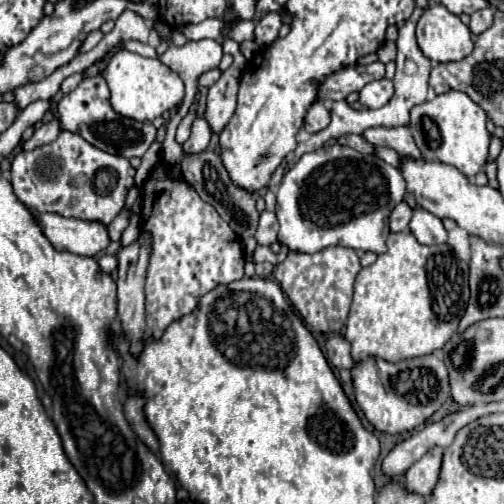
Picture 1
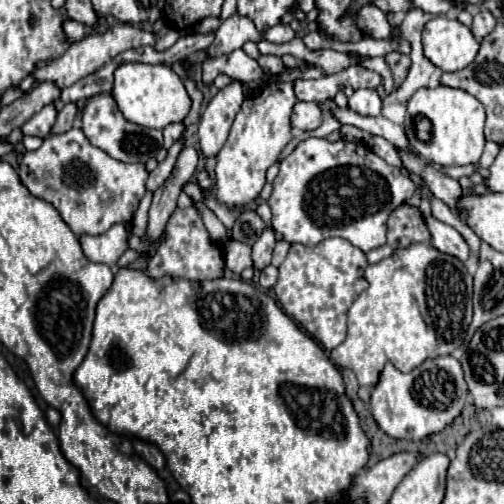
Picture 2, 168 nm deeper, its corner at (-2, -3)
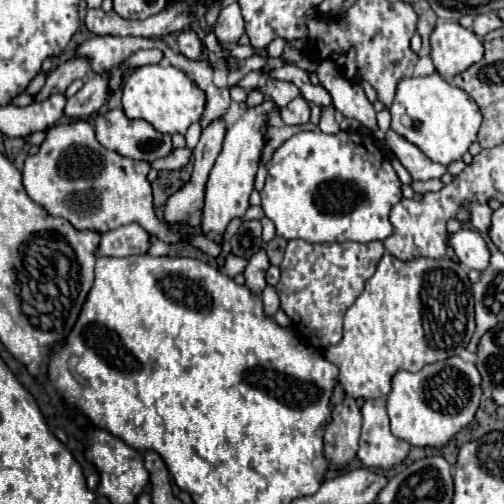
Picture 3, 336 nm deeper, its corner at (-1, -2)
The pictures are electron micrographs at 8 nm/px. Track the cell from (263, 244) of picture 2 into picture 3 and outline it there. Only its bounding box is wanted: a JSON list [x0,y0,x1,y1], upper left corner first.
[245,250,269,296]

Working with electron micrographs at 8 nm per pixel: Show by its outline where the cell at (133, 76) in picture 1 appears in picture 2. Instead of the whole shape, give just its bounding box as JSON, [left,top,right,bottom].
[112,63,190,129]

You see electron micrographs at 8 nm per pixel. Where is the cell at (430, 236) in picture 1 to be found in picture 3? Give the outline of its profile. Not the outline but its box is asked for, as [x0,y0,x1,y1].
[449,228,491,272]

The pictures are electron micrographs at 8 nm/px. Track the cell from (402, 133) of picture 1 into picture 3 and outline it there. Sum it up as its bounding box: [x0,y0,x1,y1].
[471,204,493,234]

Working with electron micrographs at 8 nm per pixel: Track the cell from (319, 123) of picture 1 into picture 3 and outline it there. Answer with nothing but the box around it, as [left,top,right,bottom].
[281,96,309,124]

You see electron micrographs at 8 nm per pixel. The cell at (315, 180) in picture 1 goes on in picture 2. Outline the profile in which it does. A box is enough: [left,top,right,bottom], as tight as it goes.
[268,137,416,253]

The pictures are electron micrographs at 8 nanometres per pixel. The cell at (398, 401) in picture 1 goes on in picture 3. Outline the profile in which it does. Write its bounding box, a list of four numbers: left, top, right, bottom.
[387,356,483,448]

